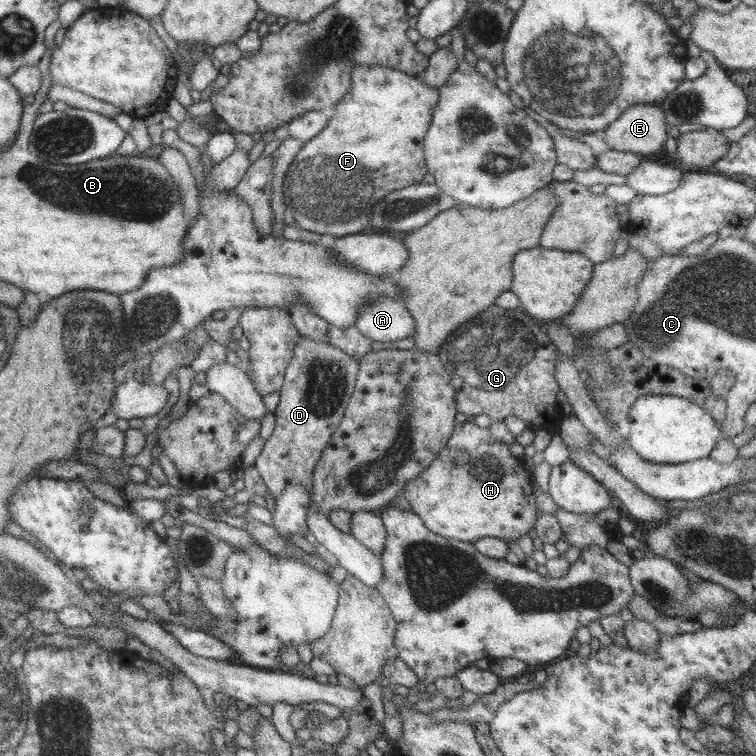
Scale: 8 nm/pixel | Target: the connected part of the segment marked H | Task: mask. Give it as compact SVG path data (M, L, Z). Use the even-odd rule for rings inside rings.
M468 421L456 423L446 447L439 450L435 460L424 468L417 478L404 484L403 498L410 504L410 510L421 518L431 532L461 542L473 543L483 537L493 537L506 542L516 541L533 528L536 520L537 505L534 490L529 472L523 467L522 459L511 455L509 445L494 440L487 427L482 428ZM453 450L463 450L467 460L455 464L447 456Z

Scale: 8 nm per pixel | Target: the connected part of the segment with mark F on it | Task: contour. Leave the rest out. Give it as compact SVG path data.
M375 64L353 66L347 94L328 111L323 130L303 143L285 172L285 204L295 210L294 227L321 234L319 244L328 249L335 237L368 231L372 207L381 198L395 190L419 184L427 174L423 141L437 104L437 95L437 88L425 86L419 74L405 74Z

